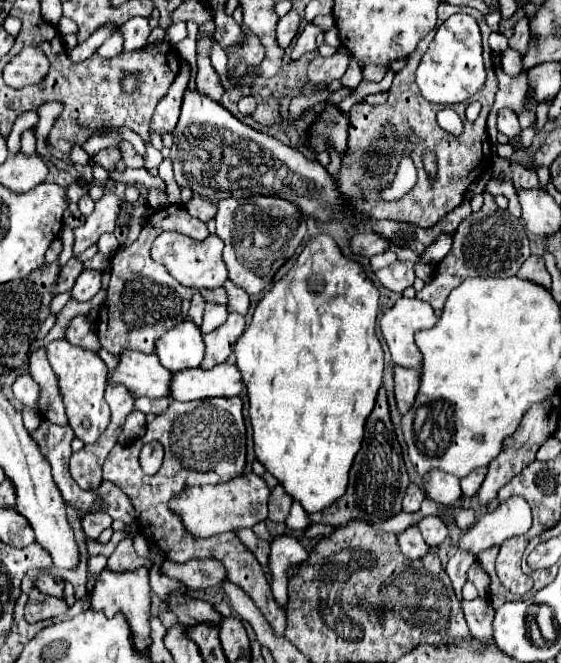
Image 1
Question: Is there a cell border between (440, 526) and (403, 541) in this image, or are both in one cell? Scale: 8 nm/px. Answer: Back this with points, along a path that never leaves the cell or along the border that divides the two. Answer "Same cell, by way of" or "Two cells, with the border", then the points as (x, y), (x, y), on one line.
Two cells, with the border (418, 526), (420, 528), (424, 541), (428, 543), (428, 545), (430, 545), (431, 548)

